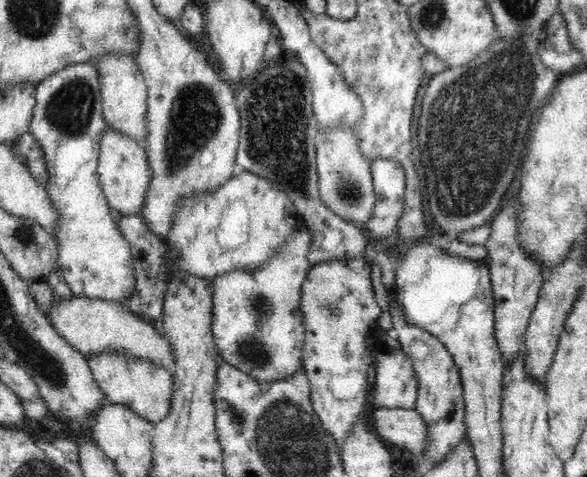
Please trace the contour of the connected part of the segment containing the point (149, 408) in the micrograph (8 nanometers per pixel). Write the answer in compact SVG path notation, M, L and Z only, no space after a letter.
M122 352L91 354L87 362L107 402L125 405L154 425L169 414L173 396L173 377L165 367Z

